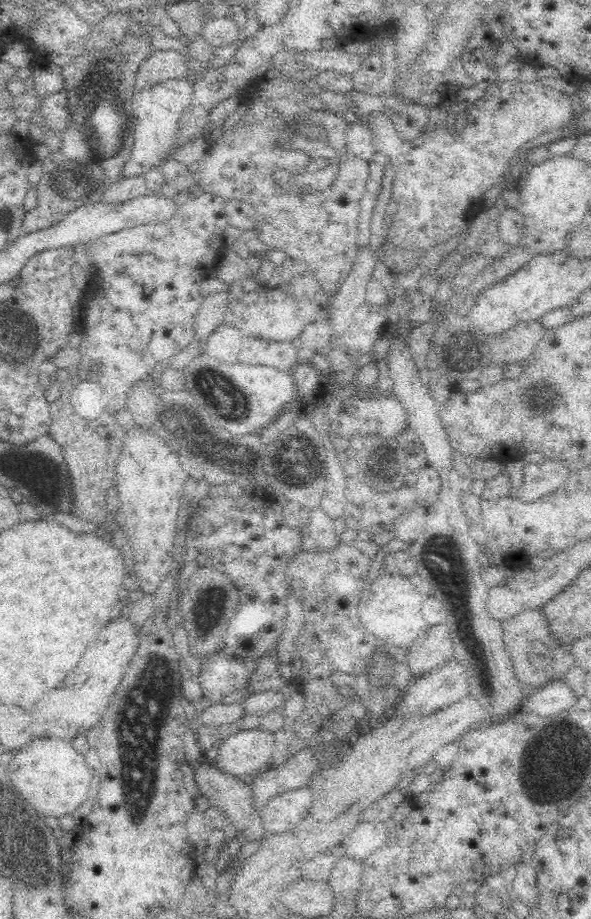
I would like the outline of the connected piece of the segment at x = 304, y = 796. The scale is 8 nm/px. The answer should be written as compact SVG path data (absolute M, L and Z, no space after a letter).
M297 788L290 792L281 792L270 799L264 808L261 808L262 824L268 832L284 832L286 828L302 822L308 814L310 806L312 806L310 788Z

